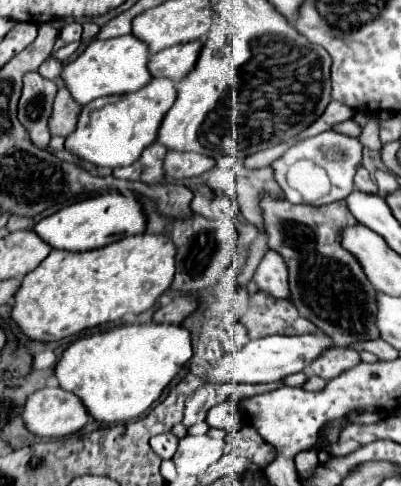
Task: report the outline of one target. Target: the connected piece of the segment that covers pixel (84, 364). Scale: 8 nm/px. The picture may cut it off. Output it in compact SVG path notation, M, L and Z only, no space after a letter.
M120 325L74 341L56 365L56 379L62 389L76 393L92 419L102 423L140 417L160 399L166 385L192 357L192 335L182 325Z

